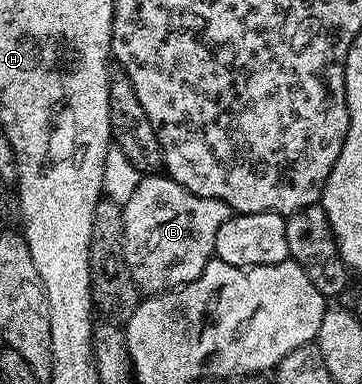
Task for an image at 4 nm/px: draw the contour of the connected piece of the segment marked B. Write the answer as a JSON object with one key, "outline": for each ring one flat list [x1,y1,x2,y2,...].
{"outline":[[167,174,142,175,135,194,123,205,125,257,142,294,172,292,184,284,195,282,214,259,215,234,227,222,231,209,227,202,191,194]]}

